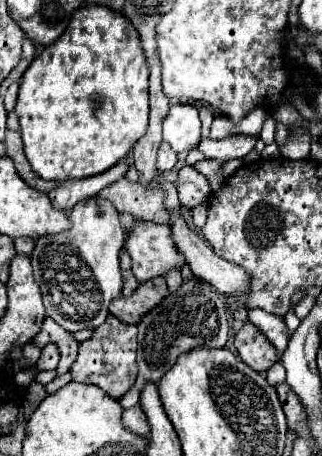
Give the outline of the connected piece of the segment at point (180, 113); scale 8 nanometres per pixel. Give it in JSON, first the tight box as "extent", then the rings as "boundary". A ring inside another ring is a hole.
{"extent":[164,103,200,153],"boundary":[[[174,103],[164,119],[164,141],[176,153],[188,153],[198,147],[200,119],[198,109],[188,103]]]}

